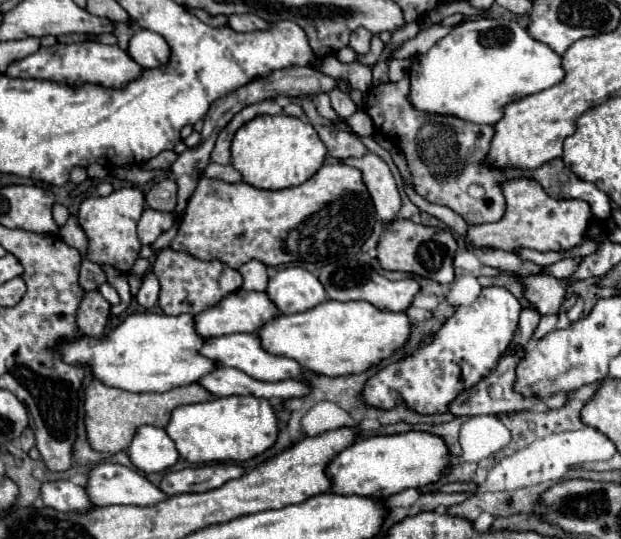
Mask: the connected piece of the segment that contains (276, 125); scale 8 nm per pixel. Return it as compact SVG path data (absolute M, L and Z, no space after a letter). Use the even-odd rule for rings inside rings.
M259 115L247 121L233 137L231 165L243 175L243 181L257 189L285 189L305 183L319 171L327 155L311 123L291 115Z

